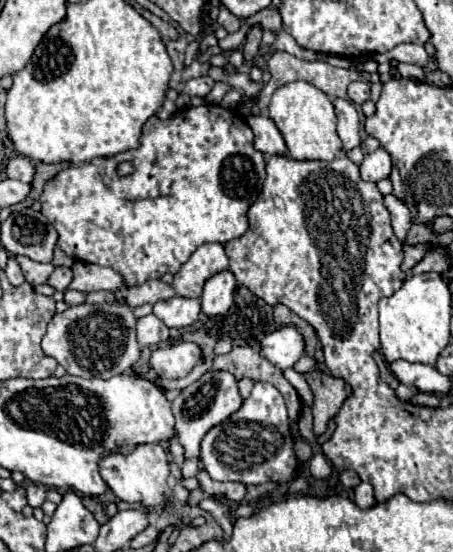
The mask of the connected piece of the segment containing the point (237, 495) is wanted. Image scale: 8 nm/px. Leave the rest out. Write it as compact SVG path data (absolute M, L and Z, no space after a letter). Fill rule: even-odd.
M201 470L197 474L197 478L199 478L199 484L201 484L201 490L205 494L209 494L209 496L227 498L227 500L237 502L237 504L243 500L245 486L241 482L217 482L217 480L211 480L205 470Z

